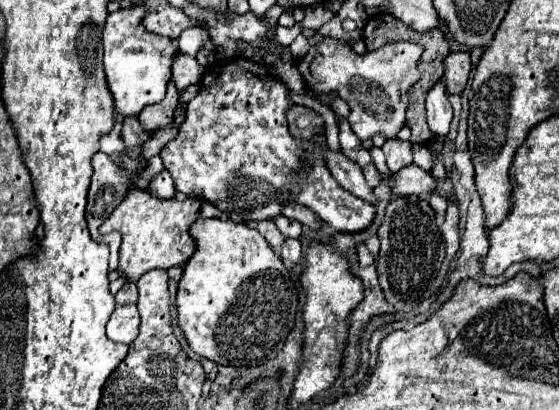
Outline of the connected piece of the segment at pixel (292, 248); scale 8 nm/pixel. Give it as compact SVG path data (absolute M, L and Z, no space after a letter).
M285 239L283 247L281 247L281 259L293 261L293 263L301 263L301 241L299 239Z

